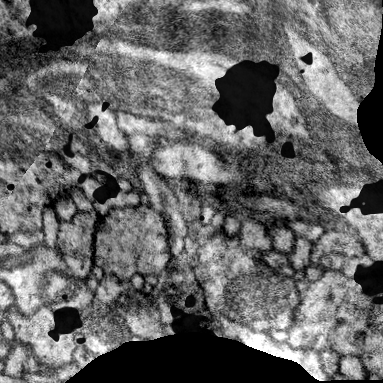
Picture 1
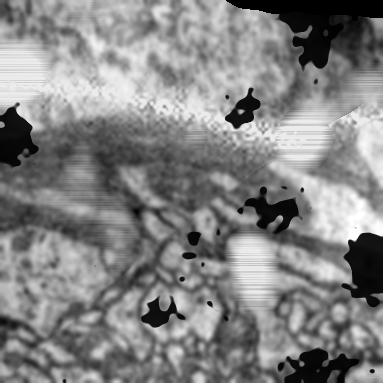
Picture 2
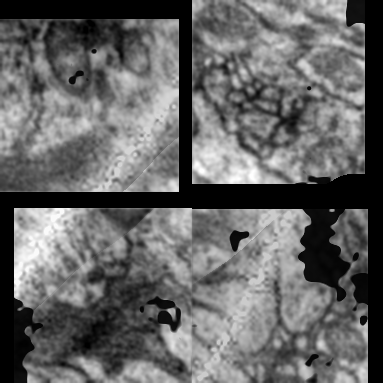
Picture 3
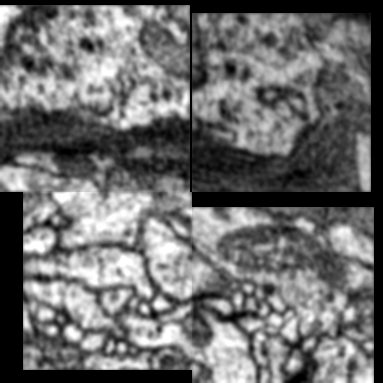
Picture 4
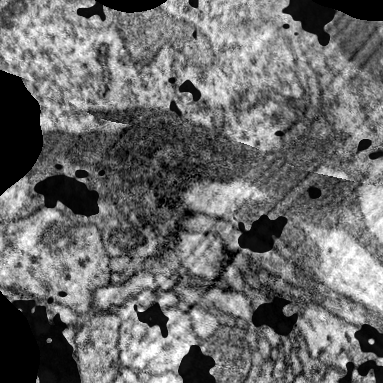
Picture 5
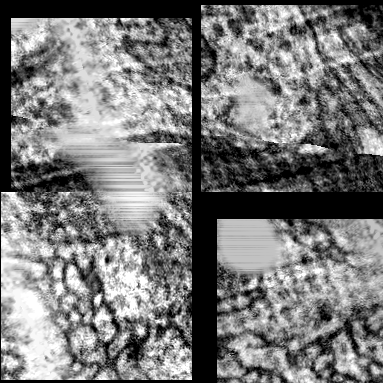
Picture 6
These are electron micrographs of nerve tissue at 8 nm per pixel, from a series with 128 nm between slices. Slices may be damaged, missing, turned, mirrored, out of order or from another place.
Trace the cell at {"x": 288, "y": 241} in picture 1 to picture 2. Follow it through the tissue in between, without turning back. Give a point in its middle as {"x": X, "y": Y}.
{"x": 329, "y": 333}

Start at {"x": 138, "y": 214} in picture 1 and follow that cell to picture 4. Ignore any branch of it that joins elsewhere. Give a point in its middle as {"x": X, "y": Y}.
{"x": 175, "y": 270}

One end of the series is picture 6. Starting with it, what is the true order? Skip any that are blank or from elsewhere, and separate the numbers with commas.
6, 4, 3, 5, 2, 1

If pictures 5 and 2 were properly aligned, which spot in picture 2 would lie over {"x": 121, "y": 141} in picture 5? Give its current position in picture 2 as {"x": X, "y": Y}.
{"x": 96, "y": 152}

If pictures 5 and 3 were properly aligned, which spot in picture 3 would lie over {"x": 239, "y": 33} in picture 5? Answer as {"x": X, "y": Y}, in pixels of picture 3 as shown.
{"x": 166, "y": 34}

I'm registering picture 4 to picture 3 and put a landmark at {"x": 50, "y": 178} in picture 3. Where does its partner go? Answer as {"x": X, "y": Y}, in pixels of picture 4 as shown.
{"x": 134, "y": 129}

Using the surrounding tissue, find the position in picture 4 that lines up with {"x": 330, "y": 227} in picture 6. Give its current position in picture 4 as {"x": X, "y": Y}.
{"x": 90, "y": 178}

